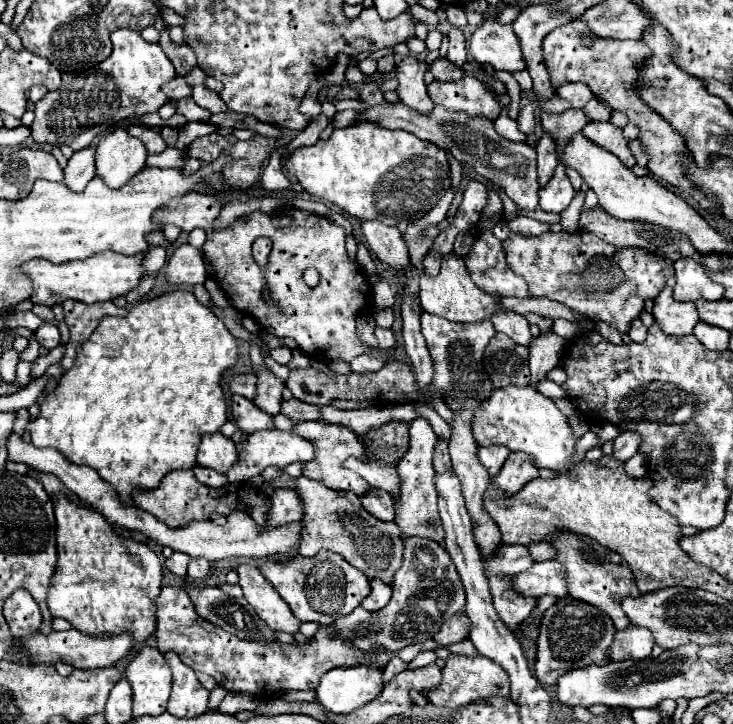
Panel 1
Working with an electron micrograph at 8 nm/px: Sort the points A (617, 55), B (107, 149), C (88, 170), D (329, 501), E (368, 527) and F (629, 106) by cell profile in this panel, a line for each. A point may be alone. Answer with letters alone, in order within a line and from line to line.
A F
B
C
D E

